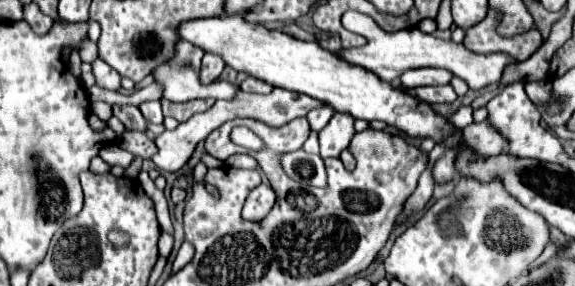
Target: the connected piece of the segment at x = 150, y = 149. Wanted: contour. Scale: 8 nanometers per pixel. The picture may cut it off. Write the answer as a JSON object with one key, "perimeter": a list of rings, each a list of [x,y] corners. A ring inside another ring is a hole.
{"perimeter":[[[125,131],[117,143],[131,151],[133,155],[141,157],[141,159],[151,159],[157,153],[157,145],[153,143],[153,139],[149,139],[145,133],[135,133],[135,131]]]}

